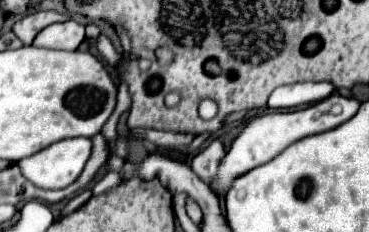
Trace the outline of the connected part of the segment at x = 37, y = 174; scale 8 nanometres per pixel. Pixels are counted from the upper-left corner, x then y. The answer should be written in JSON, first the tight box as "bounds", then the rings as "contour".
{"bounds":[19,139,91,189],"contour":[[[63,139],[19,161],[21,173],[41,189],[63,189],[83,171],[91,155],[91,139]]]}

